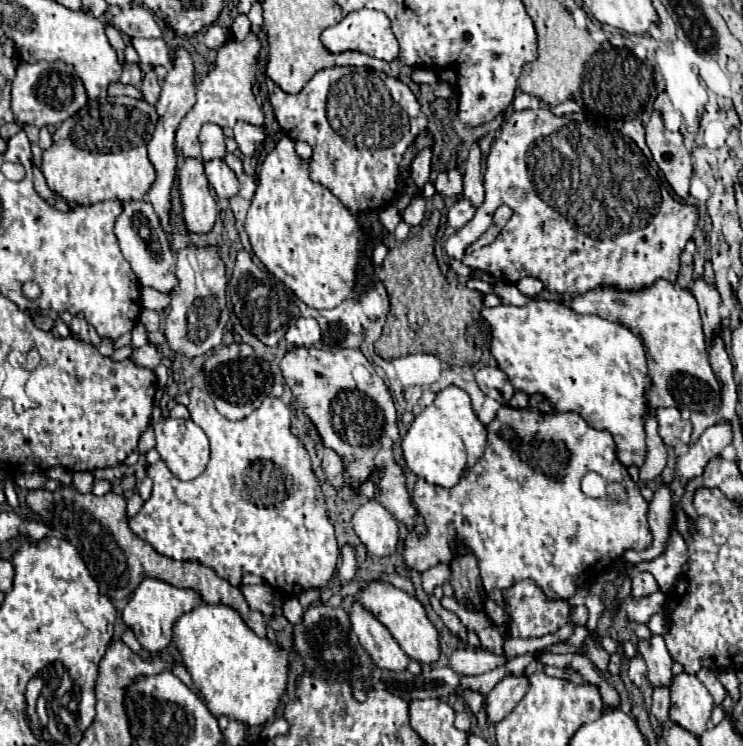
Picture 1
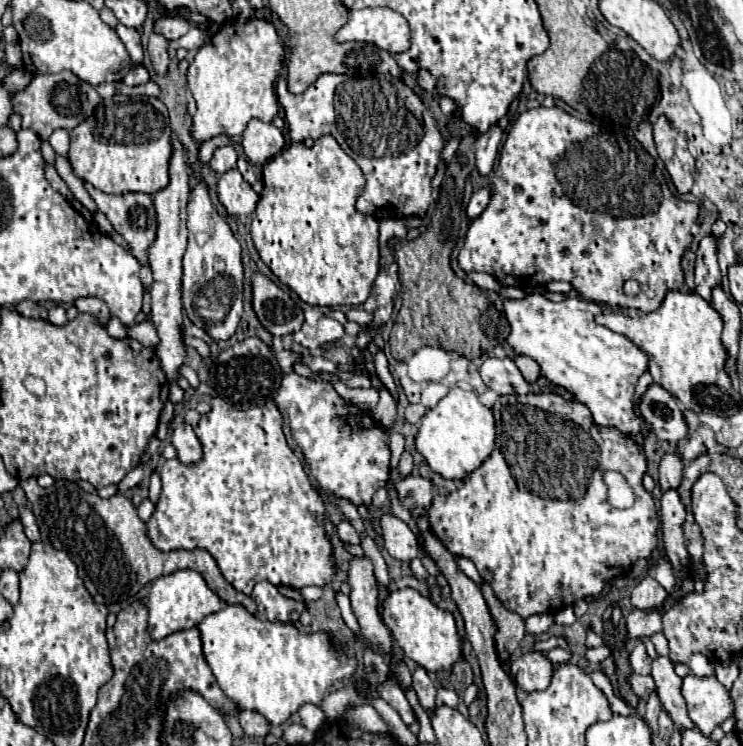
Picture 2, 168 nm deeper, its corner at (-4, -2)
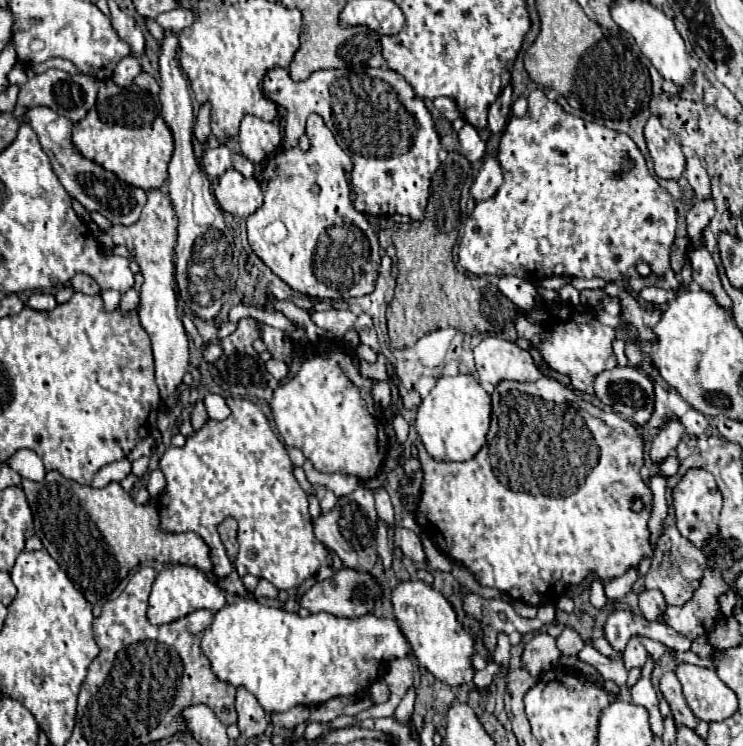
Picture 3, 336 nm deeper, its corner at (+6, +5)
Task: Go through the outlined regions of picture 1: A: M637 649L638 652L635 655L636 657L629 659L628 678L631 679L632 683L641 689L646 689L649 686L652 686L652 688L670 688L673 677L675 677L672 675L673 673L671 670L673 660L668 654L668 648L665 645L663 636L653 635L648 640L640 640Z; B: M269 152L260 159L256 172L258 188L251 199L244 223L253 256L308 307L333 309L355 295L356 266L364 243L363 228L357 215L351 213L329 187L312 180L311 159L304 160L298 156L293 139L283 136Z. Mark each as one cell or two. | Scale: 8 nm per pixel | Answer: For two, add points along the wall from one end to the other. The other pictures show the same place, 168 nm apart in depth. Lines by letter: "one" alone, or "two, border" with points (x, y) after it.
A: two, border (637, 653), (643, 658), (646, 665), (646, 677), (649, 685)
B: one

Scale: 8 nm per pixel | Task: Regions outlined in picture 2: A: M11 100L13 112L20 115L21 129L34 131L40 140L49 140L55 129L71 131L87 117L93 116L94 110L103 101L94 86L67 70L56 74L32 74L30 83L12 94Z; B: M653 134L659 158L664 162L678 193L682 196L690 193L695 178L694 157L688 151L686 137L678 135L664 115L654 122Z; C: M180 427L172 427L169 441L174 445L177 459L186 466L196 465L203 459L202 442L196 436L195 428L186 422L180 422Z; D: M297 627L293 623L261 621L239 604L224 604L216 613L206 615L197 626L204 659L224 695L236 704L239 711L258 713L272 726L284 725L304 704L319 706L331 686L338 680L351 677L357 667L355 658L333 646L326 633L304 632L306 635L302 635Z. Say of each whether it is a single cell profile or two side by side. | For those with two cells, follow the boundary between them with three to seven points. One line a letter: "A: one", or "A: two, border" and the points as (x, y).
A: one
B: one
C: one
D: one

